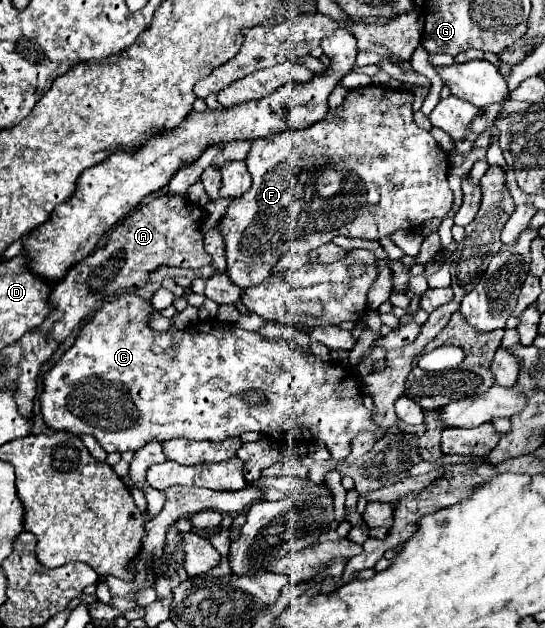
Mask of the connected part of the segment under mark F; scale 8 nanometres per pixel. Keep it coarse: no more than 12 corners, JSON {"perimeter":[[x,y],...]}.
{"perimeter":[[413,92],[253,142],[221,220],[249,288],[287,252],[453,208]]}

